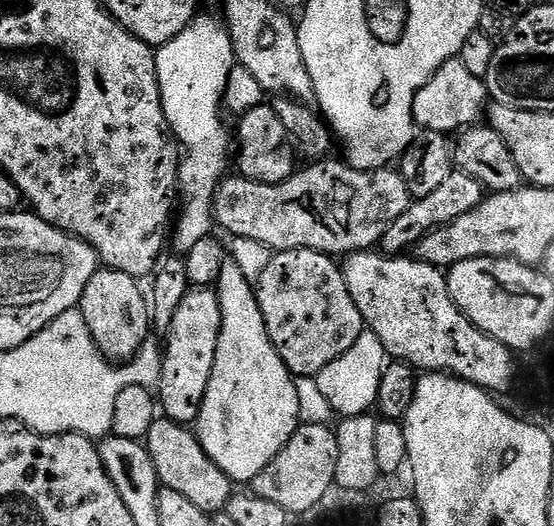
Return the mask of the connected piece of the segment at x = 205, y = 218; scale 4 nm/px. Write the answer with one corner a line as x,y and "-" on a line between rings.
197,17
174,40
156,50
156,71
162,96
162,108
172,127
176,141
182,147
177,182
180,205
170,246
177,255
188,254
201,239
211,237
215,229
213,200
216,190
230,166
228,134
220,119
226,92
226,80
236,65
236,53
227,25
219,17

